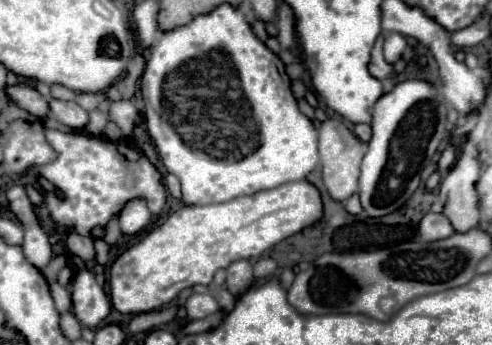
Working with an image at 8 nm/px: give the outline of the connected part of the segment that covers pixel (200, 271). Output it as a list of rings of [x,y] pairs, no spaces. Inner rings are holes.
[[[307,179],[283,183],[275,189],[257,191],[253,195],[235,197],[225,203],[217,205],[201,205],[201,207],[181,207],[173,215],[165,219],[163,225],[155,227],[145,235],[143,241],[127,249],[111,267],[109,289],[111,289],[111,303],[121,313],[145,313],[163,307],[165,303],[173,301],[181,289],[193,285],[211,285],[213,275],[217,269],[229,267],[233,261],[259,257],[263,251],[271,249],[273,245],[281,243],[283,239],[301,233],[305,227],[317,223],[323,217],[323,201],[319,189],[309,183]]]

